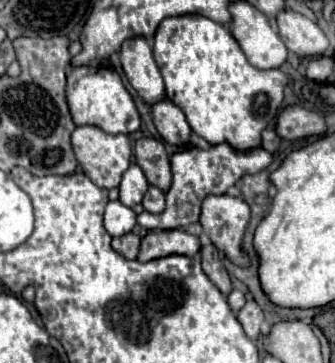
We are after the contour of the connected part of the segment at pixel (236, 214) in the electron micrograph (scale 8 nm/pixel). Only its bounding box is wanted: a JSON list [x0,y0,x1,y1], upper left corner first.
[200,195,252,267]

